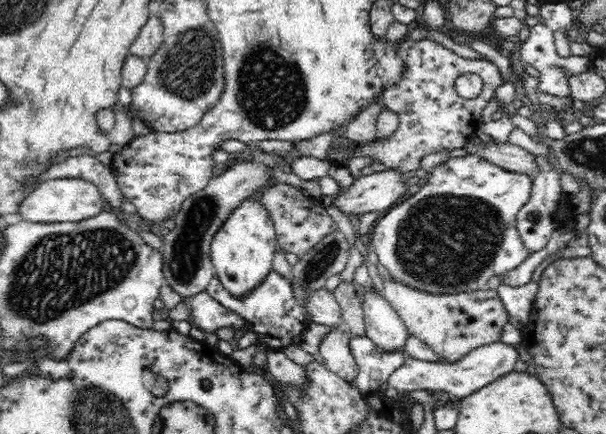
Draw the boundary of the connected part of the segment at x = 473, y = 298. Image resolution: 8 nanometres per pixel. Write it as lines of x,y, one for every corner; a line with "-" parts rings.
389,274
389,277
383,277
381,293
399,314
409,334
423,340
444,358
445,363
453,363
479,346
499,342
503,326
509,323
507,310
497,291
488,288
455,294
433,294
397,282

